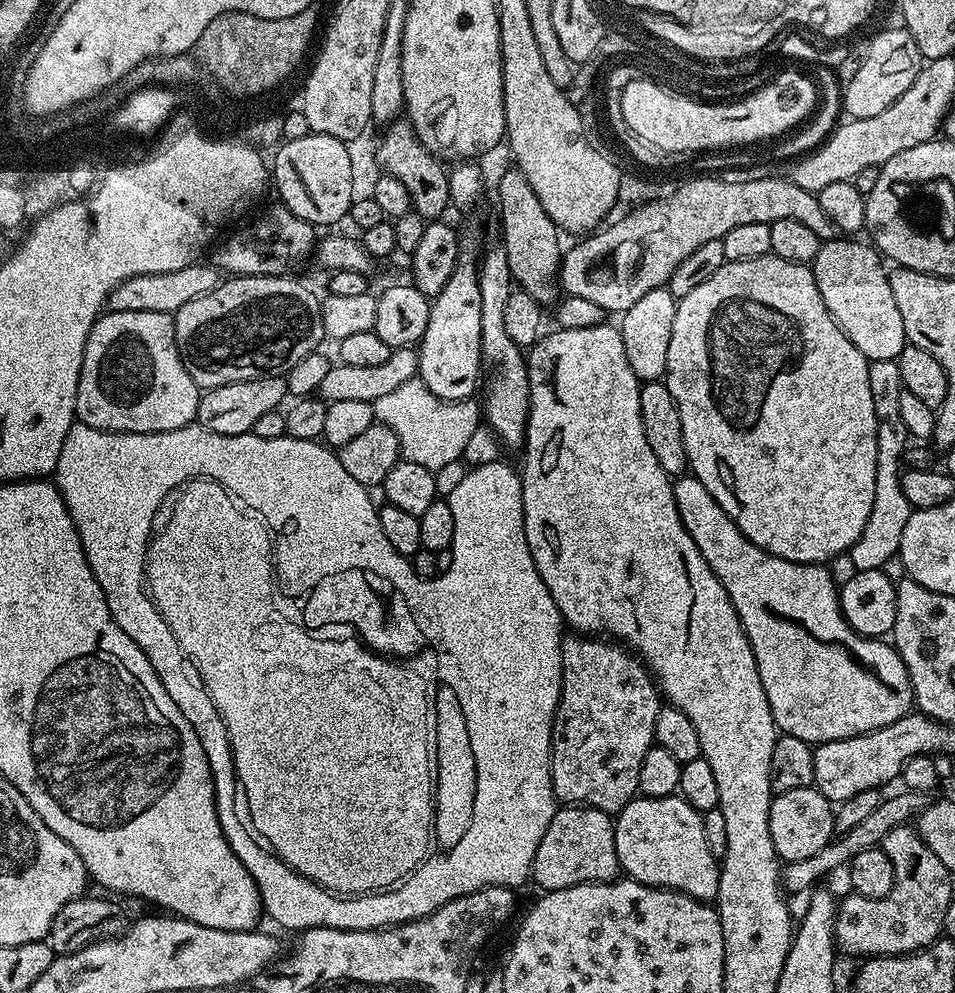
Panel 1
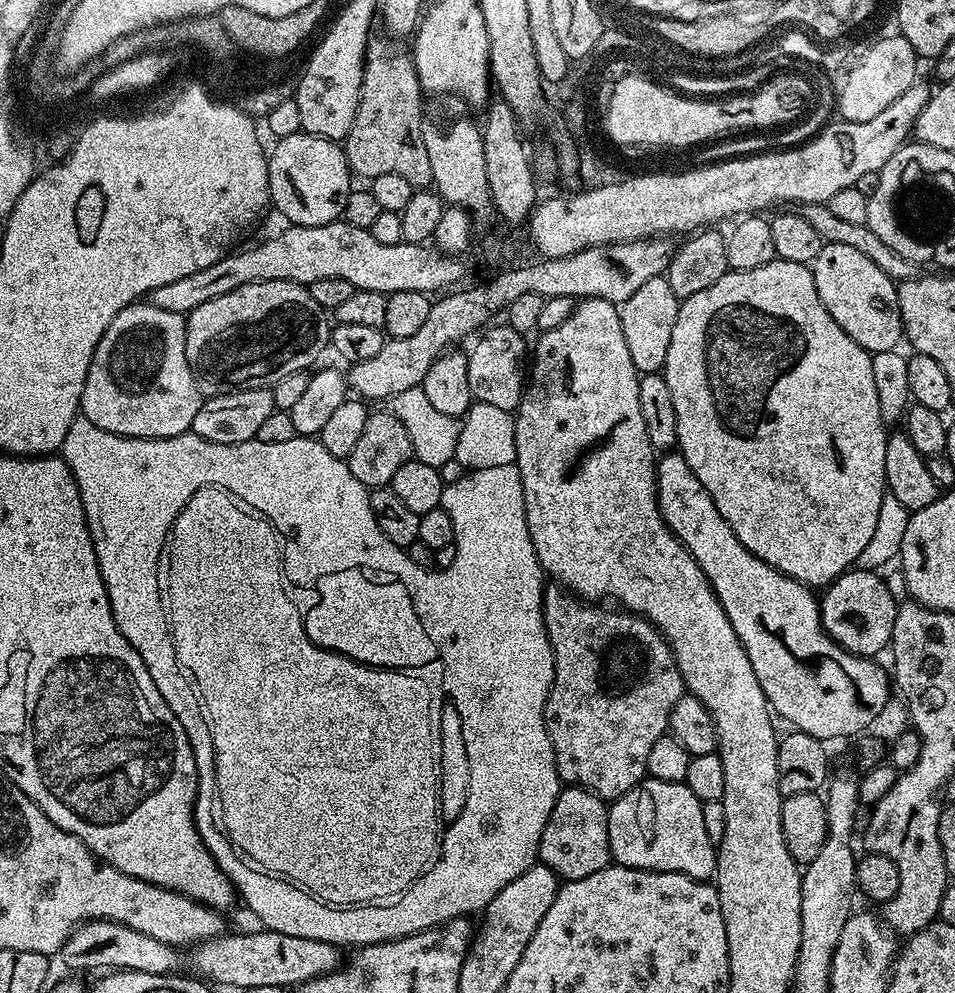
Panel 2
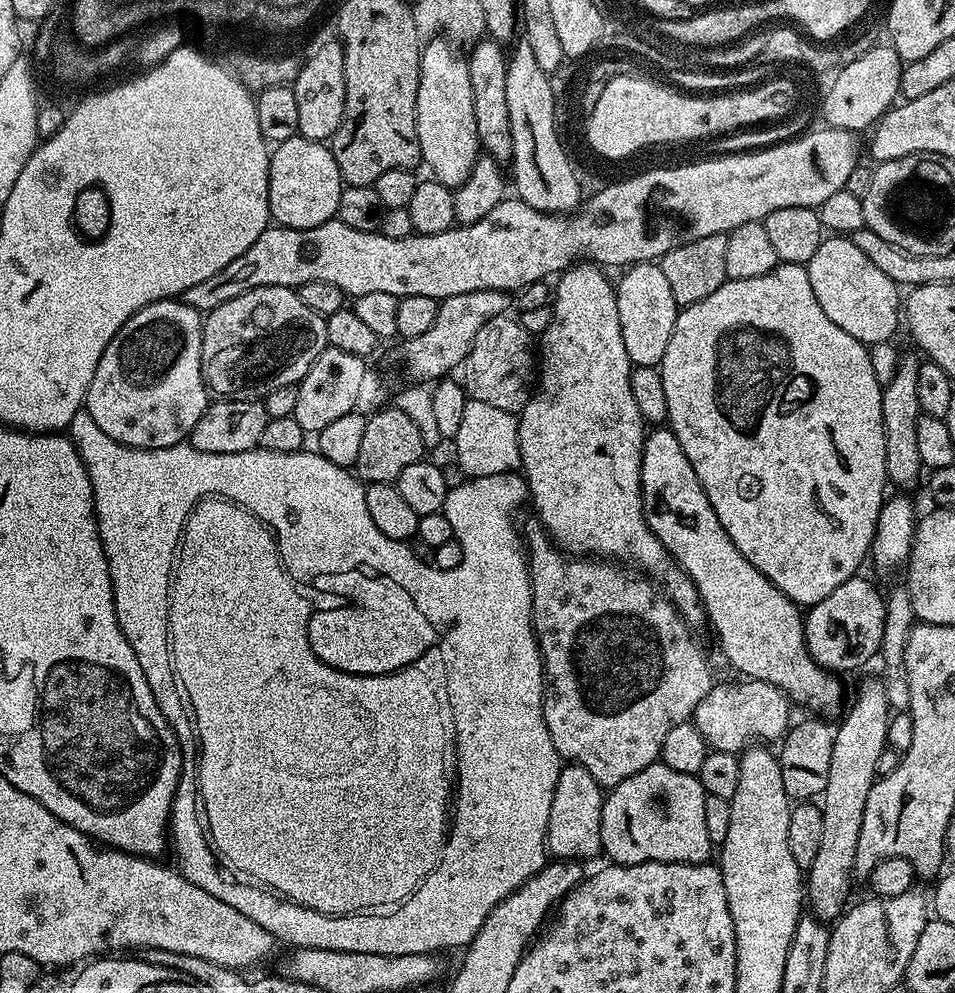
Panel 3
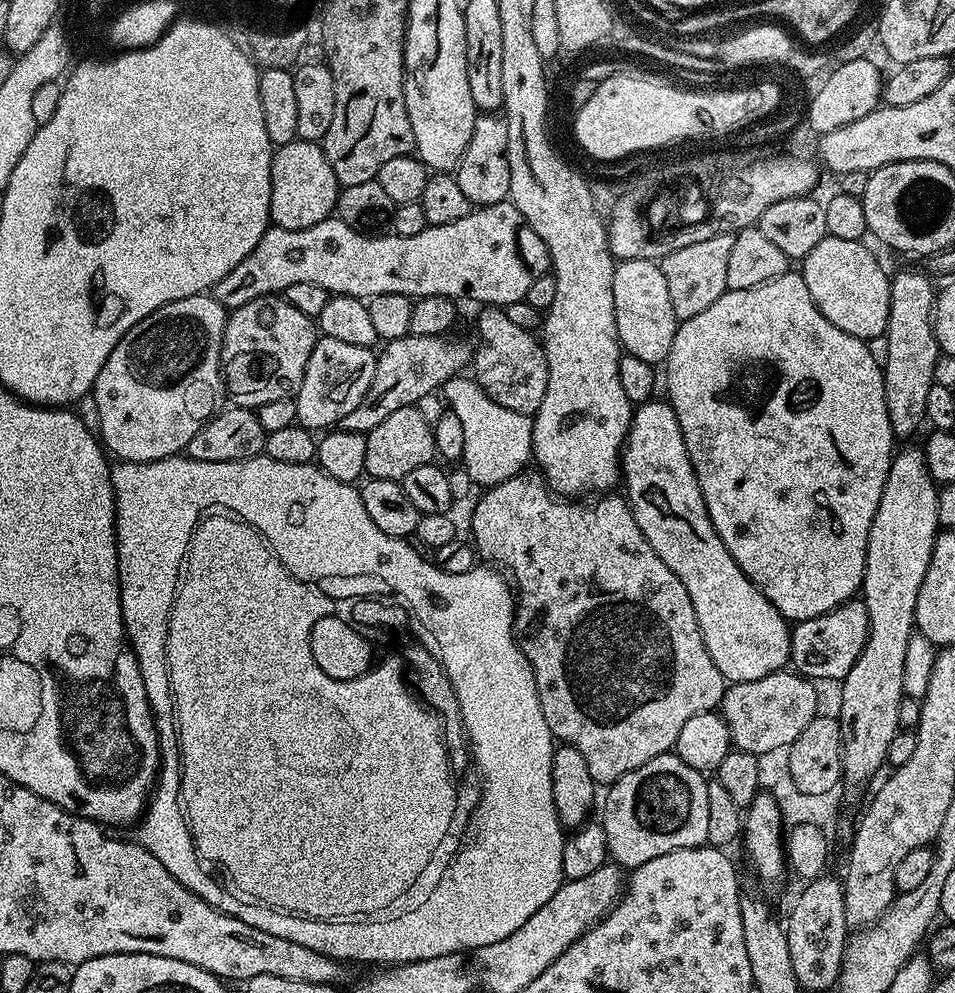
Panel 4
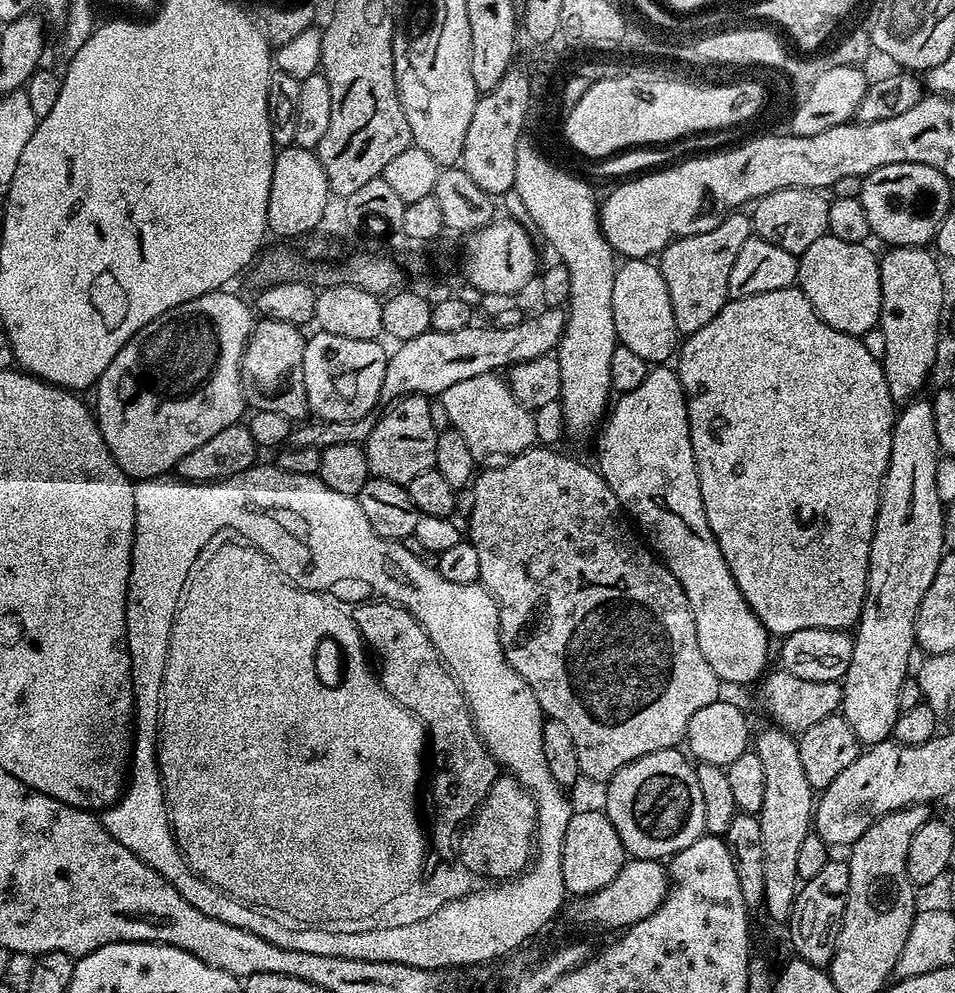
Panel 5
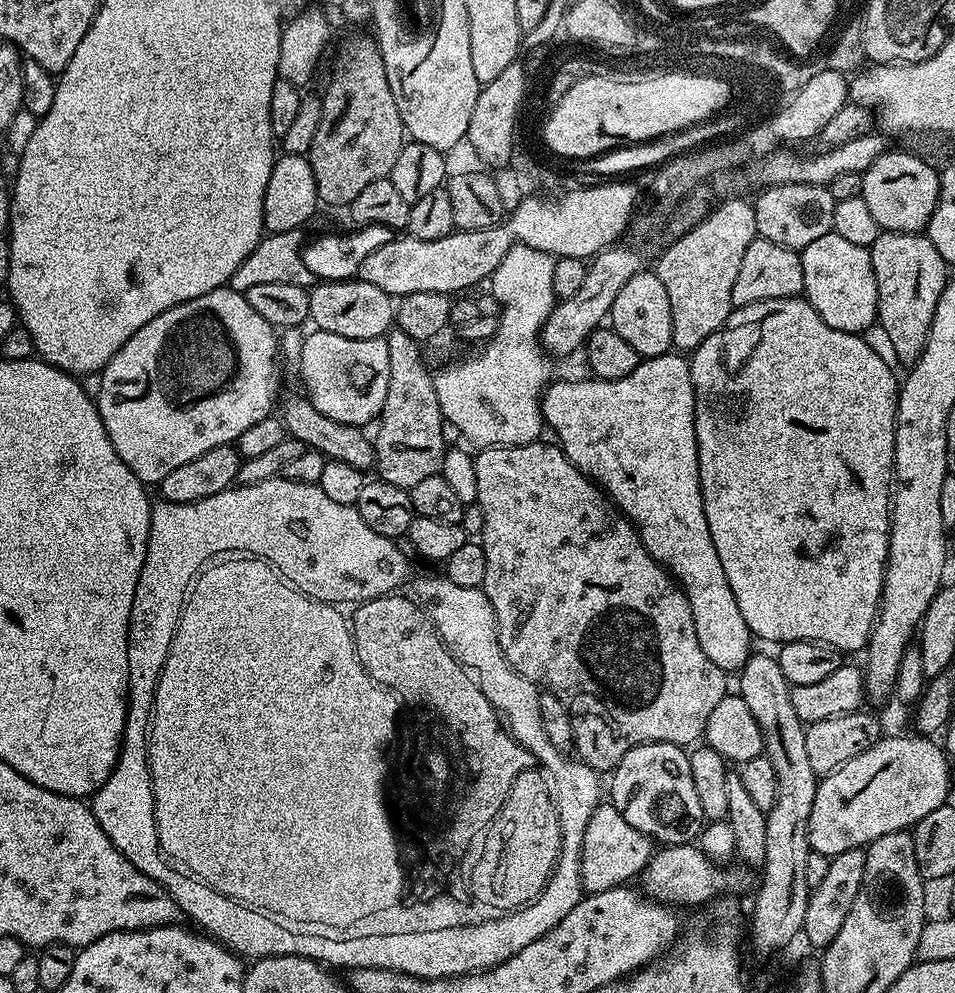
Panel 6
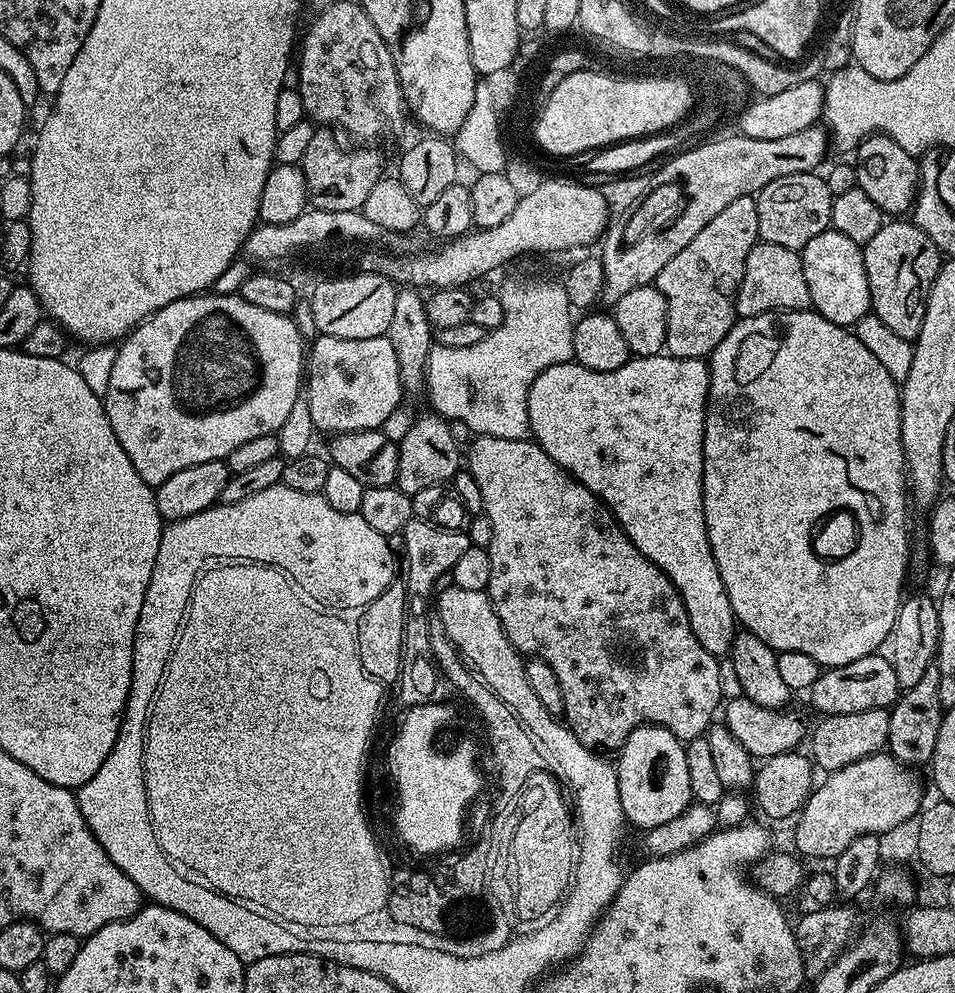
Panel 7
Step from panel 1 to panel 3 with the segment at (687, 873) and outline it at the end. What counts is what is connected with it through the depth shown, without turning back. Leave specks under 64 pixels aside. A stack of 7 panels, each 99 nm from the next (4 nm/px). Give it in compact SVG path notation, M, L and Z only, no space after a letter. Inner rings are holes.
M659 762L638 770L605 795L602 806L602 852L614 864L707 864L714 846L706 834L705 790L699 779L678 774Z

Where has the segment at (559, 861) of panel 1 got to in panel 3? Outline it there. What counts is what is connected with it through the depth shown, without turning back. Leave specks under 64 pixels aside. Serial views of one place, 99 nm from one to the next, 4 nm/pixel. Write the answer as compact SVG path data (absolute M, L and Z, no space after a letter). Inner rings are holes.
M571 762L561 767L554 790L554 802L550 802L550 818L546 833L549 853L557 861L587 862L591 856L601 855L604 798L605 793L600 784L594 782L590 770Z

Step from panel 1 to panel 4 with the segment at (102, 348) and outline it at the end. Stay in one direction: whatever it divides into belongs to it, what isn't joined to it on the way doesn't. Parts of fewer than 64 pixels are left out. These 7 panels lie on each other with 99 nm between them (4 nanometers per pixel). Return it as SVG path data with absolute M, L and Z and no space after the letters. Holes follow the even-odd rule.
M211 294L182 298L163 304L156 312L142 318L118 346L114 346L96 379L94 399L100 419L99 439L113 457L116 455L117 461L145 464L183 453L190 438L212 419L218 408L216 395L222 392L220 351L229 315L229 309L222 307Z

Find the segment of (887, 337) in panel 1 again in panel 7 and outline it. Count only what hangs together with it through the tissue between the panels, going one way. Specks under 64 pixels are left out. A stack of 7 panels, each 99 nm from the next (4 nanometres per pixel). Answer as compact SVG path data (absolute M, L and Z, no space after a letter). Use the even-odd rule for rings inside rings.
M829 230L810 238L800 252L802 270L806 274L806 286L810 286L811 307L822 318L835 324L855 326L872 307L870 282L866 282L864 249L850 242L846 234Z

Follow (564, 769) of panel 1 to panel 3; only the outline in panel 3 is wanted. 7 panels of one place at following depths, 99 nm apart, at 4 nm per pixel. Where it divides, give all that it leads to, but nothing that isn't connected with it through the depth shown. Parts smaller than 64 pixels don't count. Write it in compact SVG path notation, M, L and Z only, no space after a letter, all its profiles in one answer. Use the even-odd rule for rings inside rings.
M539 522L523 525L522 539L528 551L528 573L532 583L532 629L536 632L540 658L544 662L544 721L550 734L550 742L554 742L554 750L559 754L561 761L580 764L586 770L590 770L594 782L598 782L601 789L614 789L626 782L626 778L638 774L638 770L646 770L646 766L659 761L666 734L670 734L674 726L691 721L692 711L698 706L698 702L702 702L702 698L710 694L714 683L712 668L708 665L699 642L692 637L693 629L682 619L680 611L674 607L671 600L647 575L603 558L571 555L553 545L552 537Z

